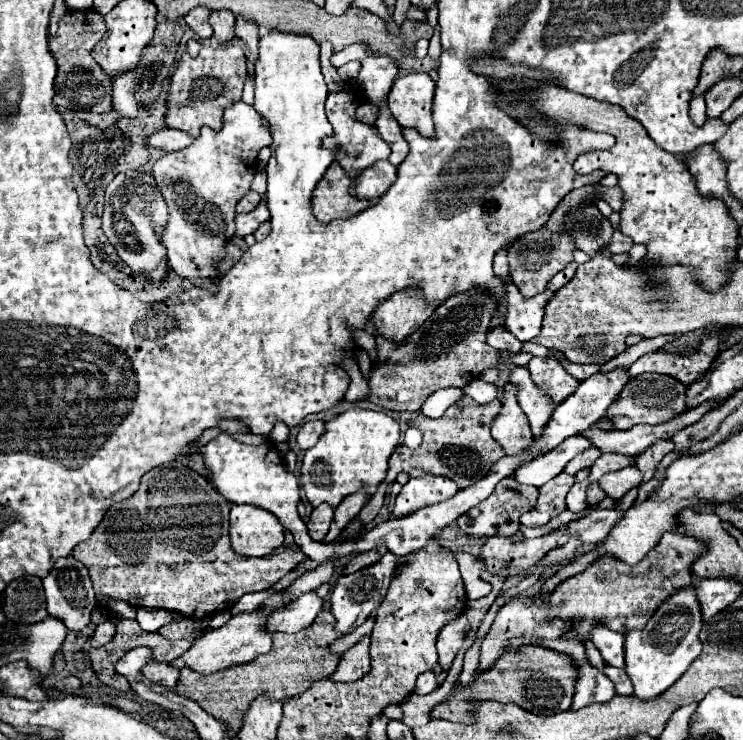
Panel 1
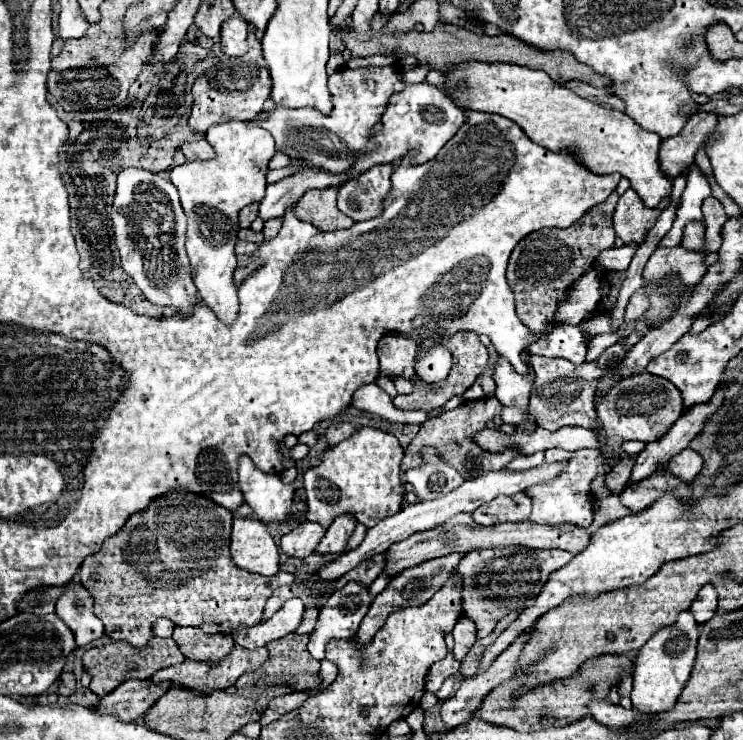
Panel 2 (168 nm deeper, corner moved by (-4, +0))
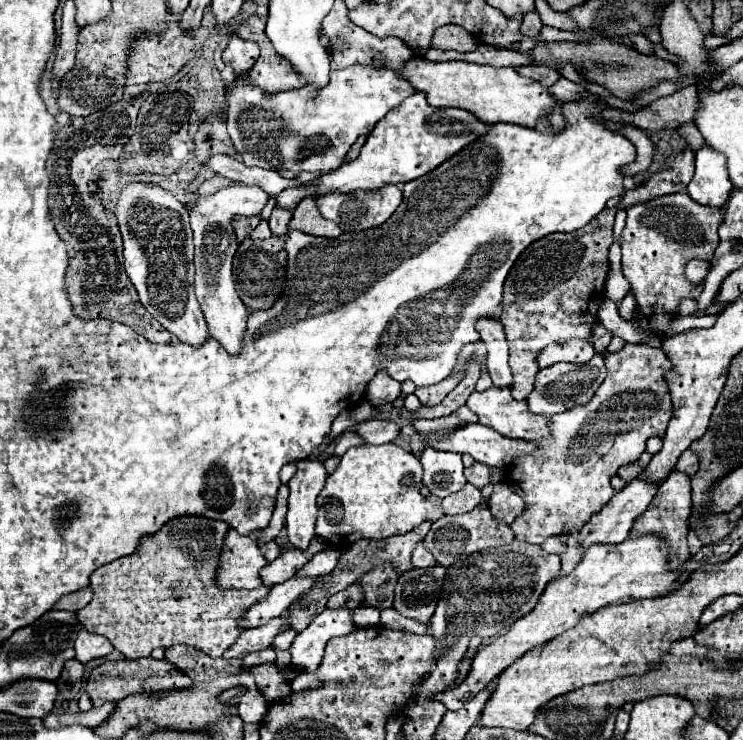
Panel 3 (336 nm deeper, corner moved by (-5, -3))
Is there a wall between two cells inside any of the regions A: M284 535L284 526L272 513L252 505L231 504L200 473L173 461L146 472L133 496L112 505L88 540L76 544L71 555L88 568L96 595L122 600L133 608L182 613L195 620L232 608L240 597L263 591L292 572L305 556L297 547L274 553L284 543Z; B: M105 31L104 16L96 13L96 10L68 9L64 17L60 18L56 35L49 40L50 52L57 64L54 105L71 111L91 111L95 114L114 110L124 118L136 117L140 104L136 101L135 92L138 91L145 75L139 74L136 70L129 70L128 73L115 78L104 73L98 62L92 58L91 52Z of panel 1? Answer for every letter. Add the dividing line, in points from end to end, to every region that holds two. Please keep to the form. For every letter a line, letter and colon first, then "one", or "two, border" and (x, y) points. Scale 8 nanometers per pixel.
A: two, border (231, 504), (228, 516), (231, 546), (240, 554), (252, 557), (273, 552)
B: two, border (113, 78), (111, 84), (112, 109)

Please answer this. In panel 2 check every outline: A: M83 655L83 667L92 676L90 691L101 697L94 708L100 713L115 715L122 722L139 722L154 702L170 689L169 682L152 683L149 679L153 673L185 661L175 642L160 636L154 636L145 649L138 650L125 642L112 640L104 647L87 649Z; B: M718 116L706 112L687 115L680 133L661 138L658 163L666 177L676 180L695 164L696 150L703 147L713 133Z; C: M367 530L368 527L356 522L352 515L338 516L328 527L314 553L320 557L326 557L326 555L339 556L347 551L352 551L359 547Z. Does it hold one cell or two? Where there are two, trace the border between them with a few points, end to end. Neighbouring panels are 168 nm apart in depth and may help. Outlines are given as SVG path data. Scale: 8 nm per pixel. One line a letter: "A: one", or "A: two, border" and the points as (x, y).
A: two, border (148, 679), (124, 680), (101, 697)
B: one
C: two, border (357, 522), (353, 527), (353, 531), (347, 537), (345, 551)

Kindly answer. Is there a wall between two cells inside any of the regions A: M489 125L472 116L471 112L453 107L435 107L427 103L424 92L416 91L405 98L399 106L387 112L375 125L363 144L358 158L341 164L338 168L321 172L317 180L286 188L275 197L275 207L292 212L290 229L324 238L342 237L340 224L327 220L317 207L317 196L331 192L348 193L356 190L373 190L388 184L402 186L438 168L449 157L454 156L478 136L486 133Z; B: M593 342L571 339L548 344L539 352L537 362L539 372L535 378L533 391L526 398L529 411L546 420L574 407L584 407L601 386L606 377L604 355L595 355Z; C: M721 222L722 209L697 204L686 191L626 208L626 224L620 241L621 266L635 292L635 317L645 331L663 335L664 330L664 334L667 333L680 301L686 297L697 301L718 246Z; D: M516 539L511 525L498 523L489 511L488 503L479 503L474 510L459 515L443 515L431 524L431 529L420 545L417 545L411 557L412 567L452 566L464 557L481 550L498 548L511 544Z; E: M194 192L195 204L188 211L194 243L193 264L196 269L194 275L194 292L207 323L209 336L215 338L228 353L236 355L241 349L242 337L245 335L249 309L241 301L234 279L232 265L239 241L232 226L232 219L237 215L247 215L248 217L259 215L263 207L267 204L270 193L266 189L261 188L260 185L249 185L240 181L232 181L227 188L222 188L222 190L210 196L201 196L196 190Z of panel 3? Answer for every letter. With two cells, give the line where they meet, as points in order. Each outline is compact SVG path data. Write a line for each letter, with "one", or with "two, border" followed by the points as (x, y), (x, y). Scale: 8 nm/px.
A: two, border (314, 198), (311, 195), (305, 197), (292, 211)
B: two, border (595, 356), (593, 355), (584, 363), (557, 362), (540, 369)
C: two, border (709, 261), (702, 256), (692, 256), (683, 268), (683, 275), (691, 285), (701, 284)
D: two, border (422, 543), (430, 554), (436, 564)
E: one

